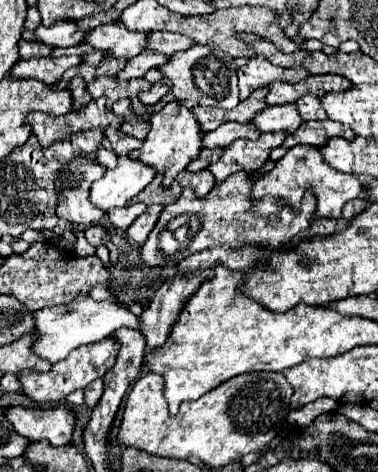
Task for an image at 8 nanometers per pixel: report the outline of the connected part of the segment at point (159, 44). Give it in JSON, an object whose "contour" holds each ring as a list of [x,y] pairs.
{"contour":[[[155,31],[155,33],[149,33],[147,35],[147,43],[145,43],[145,49],[149,51],[159,51],[163,55],[173,55],[177,51],[183,51],[183,49],[189,49],[193,43],[191,39],[179,35],[179,33],[163,33],[163,31]]]}

